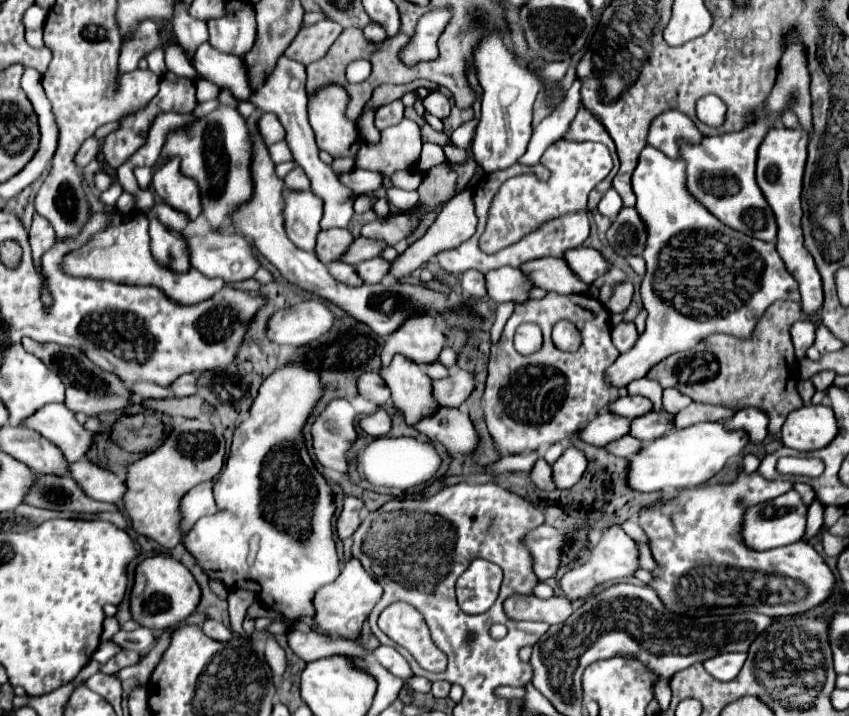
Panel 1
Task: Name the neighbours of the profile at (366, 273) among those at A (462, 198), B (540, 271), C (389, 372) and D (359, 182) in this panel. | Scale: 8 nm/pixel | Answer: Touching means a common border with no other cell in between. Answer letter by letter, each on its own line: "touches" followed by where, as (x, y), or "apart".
A: touches (388, 270)
B: apart
C: apart
D: apart

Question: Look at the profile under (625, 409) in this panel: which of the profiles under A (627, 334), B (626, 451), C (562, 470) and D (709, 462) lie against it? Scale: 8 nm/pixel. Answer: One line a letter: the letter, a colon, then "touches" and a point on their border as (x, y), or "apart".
A: apart
B: apart
C: apart
D: apart

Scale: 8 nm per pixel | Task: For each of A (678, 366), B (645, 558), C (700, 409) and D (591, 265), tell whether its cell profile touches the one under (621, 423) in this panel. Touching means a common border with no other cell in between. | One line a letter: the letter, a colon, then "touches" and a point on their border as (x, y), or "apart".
A: apart
B: apart
C: apart
D: apart

